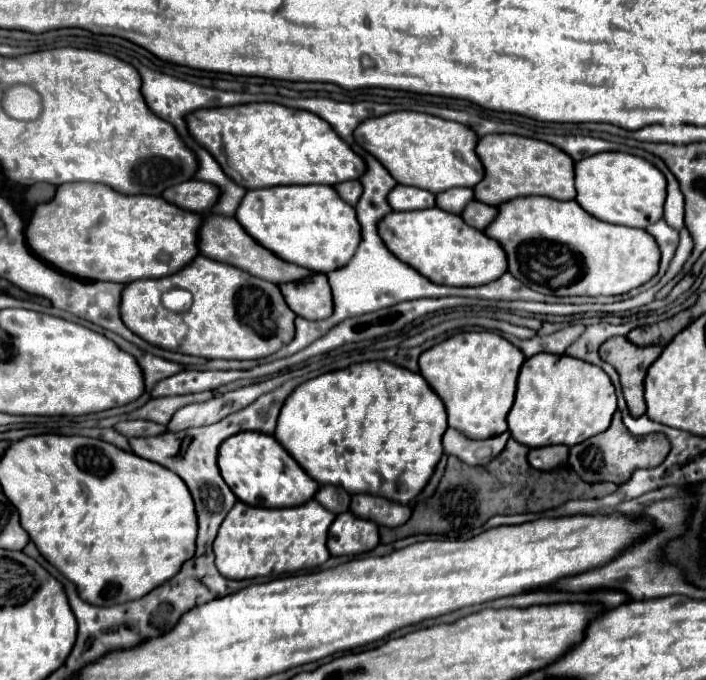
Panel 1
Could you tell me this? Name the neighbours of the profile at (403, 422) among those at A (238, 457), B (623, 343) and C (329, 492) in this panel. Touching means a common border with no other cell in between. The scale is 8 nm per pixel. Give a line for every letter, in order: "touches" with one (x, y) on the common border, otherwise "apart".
A: touches (295, 460)
B: apart
C: touches (337, 485)

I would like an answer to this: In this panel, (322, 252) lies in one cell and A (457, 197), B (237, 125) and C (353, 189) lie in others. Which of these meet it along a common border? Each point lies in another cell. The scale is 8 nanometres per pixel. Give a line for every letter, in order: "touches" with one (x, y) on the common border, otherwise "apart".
A: apart
B: touches (291, 184)
C: touches (341, 198)

